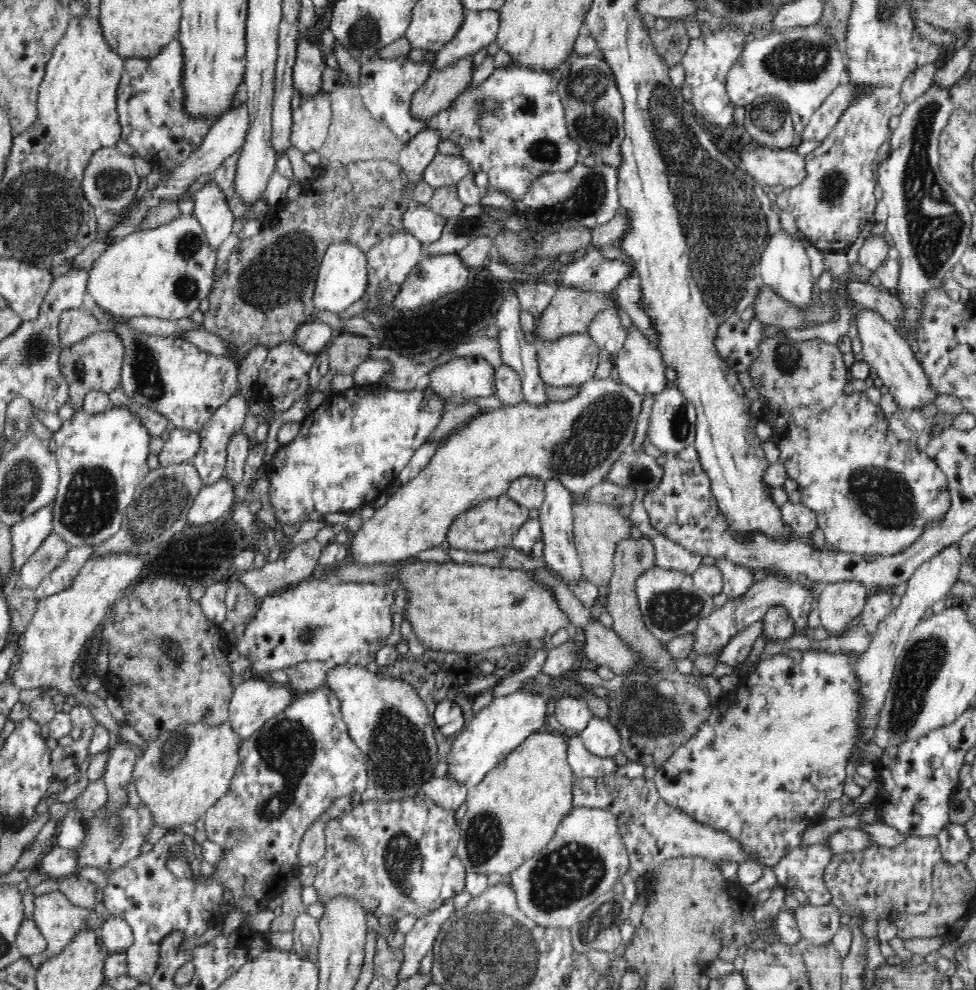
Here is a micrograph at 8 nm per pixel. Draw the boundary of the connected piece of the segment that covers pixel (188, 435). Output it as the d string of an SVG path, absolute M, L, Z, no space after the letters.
M171 428L170 437L158 454L162 467L191 462L200 448L200 432L190 429Z

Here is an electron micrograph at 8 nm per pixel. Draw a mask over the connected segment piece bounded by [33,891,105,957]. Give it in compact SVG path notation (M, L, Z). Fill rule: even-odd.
M59 891L36 897L34 905L33 921L41 930L43 937L47 940L47 947L44 952L45 957L60 955L60 952L63 952L64 948L68 947L68 944L71 944L72 940L75 940L75 937L81 931L92 930L98 934L105 921L103 917L96 914L94 908L74 906Z

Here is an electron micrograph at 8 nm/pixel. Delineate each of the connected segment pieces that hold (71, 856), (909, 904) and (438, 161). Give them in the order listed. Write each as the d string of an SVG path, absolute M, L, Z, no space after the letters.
M52 845L41 857L37 869L49 878L60 880L75 873L75 849Z
M908 836L896 846L866 846L864 850L834 854L824 870L824 883L831 891L834 907L840 914L862 915L864 920L891 918L898 910L925 913L932 901L932 872L941 859L937 837Z
M438 152L423 175L432 188L450 187L457 185L471 174L471 166L458 153L446 156Z

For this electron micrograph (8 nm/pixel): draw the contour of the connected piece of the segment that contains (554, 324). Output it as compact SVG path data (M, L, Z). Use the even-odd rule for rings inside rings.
M560 287L552 296L548 306L540 312L540 316L535 319L535 329L534 334L544 342L554 341L564 335L569 335L572 333L586 334L594 315L601 311L602 309L607 309L610 307L618 307L618 313L620 313L620 321L624 325L624 329L628 332L629 328L632 326L632 320L622 308L619 308L617 301L615 300L614 293L604 293L604 292L586 292L584 290L578 290L577 288L562 288Z

